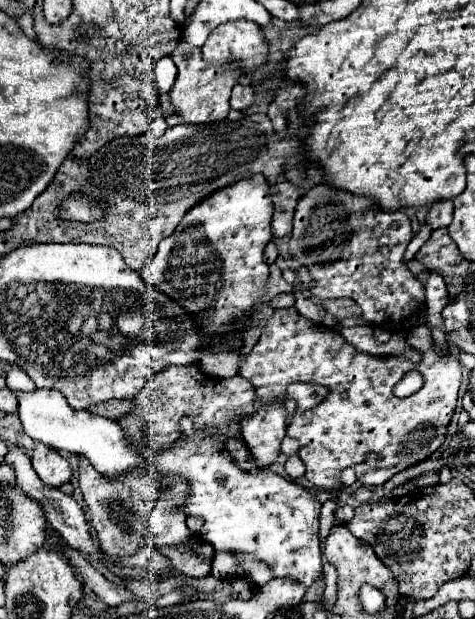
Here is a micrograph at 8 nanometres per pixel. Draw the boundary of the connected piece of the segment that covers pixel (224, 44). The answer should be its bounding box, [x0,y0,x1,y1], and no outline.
[201,20,267,74]

